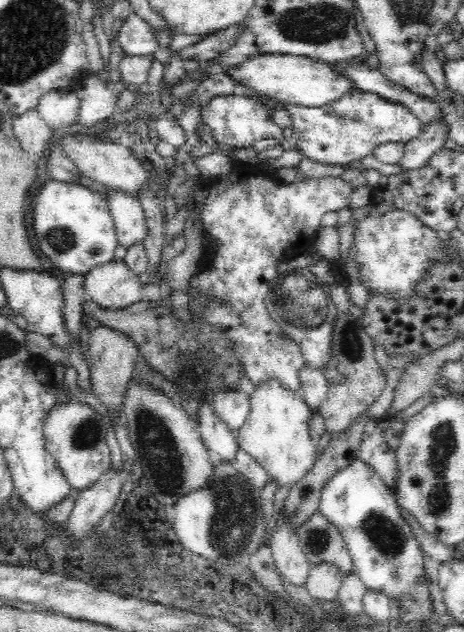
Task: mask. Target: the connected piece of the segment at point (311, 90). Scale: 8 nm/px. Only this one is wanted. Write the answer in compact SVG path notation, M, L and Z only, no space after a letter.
M260 55L252 57L242 67L228 73L234 83L246 85L254 93L274 97L278 101L294 103L300 107L326 107L346 95L350 95L356 87L354 81L336 71L332 65L324 61L316 61L312 57L284 57L284 55Z

